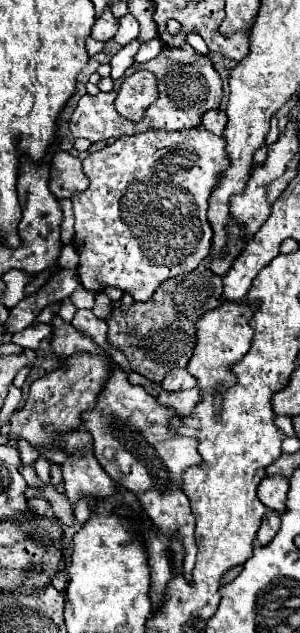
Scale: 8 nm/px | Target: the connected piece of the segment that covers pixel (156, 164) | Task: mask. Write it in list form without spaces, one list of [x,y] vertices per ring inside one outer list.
[[[204,128],[158,132],[118,138],[112,146],[90,154],[84,164],[84,172],[90,178],[88,190],[72,196],[76,234],[74,246],[80,254],[78,278],[90,292],[102,292],[112,286],[134,298],[134,302],[148,302],[156,288],[170,278],[192,272],[212,248],[212,228],[206,220],[208,198],[218,182],[218,176],[226,168],[224,138]]]

